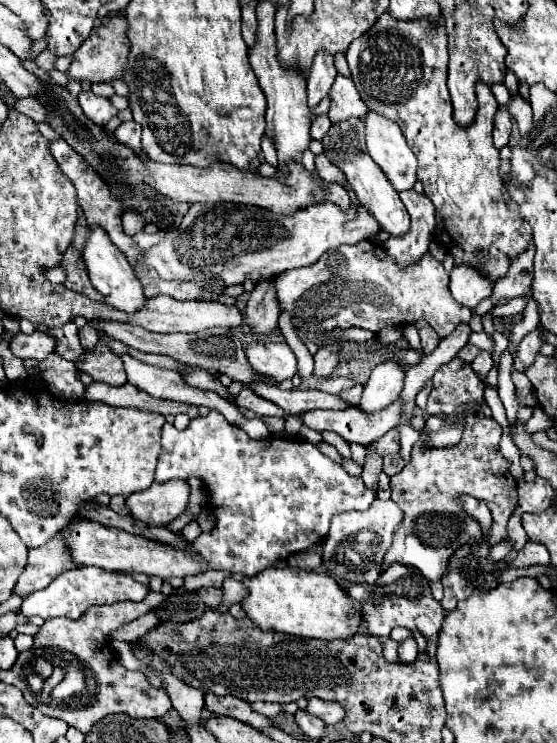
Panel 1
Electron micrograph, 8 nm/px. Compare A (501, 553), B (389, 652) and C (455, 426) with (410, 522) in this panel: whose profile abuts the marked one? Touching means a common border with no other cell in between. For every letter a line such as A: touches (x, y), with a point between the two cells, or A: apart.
A: touches (497, 543)
B: apart
C: touches (450, 444)

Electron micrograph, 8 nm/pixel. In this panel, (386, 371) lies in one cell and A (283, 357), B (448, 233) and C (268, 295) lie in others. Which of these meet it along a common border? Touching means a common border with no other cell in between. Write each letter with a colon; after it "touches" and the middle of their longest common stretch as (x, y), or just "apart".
A: apart
B: apart
C: apart

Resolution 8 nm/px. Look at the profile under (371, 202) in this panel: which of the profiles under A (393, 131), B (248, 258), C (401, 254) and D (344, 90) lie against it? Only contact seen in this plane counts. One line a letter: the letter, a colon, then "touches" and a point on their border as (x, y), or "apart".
A: touches (375, 161)
B: touches (372, 215)
C: touches (407, 214)
D: touches (348, 118)

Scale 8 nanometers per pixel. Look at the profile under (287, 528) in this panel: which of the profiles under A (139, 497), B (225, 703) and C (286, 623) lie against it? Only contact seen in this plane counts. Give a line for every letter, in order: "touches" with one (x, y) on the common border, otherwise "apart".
A: touches (170, 480)
B: apart
C: touches (260, 572)

